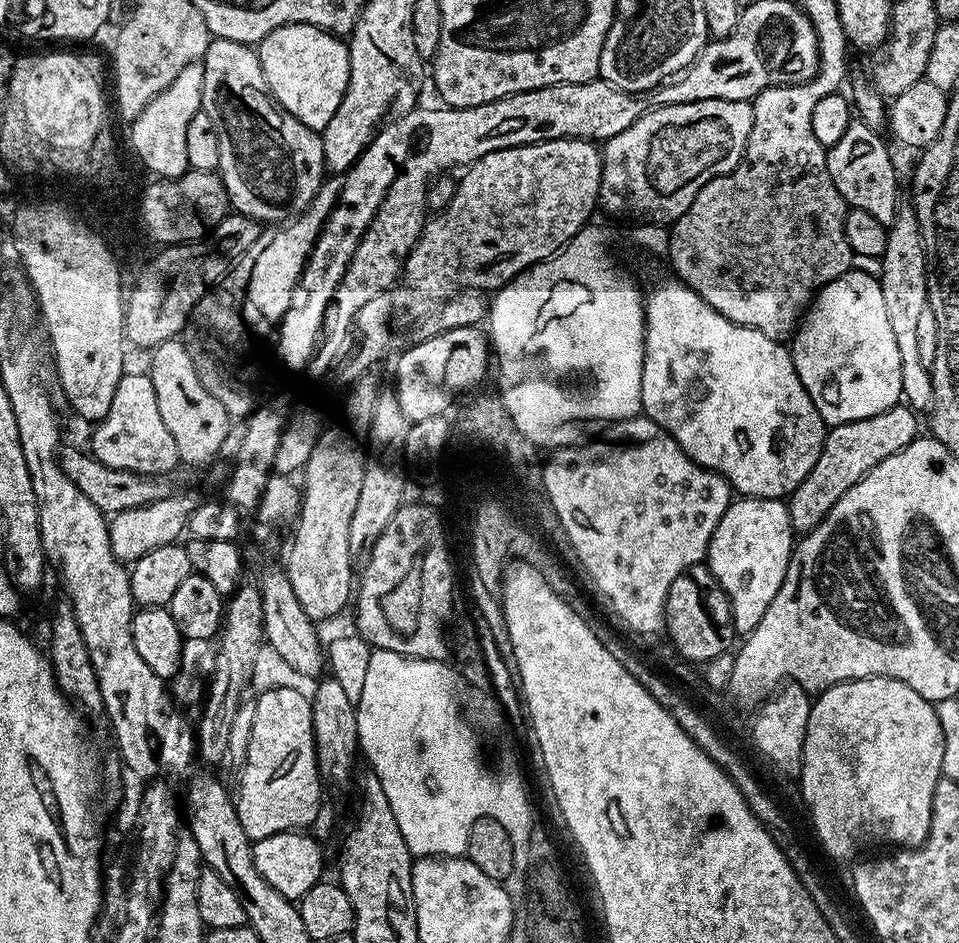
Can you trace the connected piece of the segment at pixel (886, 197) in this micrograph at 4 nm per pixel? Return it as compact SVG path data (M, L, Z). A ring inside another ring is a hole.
M853 119L846 134L842 134L842 139L834 147L827 149L828 169L845 205L866 210L866 214L874 214L878 222L888 226L895 218L898 207L896 168L892 165L892 156L880 135L877 129L866 126L863 120Z

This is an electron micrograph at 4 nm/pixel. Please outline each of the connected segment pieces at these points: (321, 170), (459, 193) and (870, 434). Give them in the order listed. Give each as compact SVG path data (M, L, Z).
M212 38L208 41L202 63L204 77L200 107L210 114L210 122L214 122L214 130L218 130L218 175L224 181L229 205L239 215L248 216L264 226L287 222L299 216L319 194L320 186L326 179L323 135L298 122L298 118L285 112L273 100L255 47Z
M579 138L571 140L543 140L537 144L523 144L517 148L494 150L490 154L483 156L481 160L475 160L472 164L467 165L465 172L468 173L464 177L459 177L453 200L446 205L443 211L437 211L432 216L434 217L433 220L431 217L425 223L424 229L420 231L420 236L416 239L415 246L404 259L403 279L405 281L408 279L422 295L429 296L432 302L444 301L448 297L458 295L460 292L479 290L484 294L488 294L493 290L503 288L504 285L509 284L521 272L525 272L526 269L532 268L536 264L541 264L543 260L549 260L551 256L555 256L569 240L572 240L580 233L581 228L591 221L588 219L591 218L592 211L597 211L598 208L603 161L604 157L601 149L593 141Z
M897 406L886 410L882 414L874 414L874 418L862 418L858 422L846 422L827 429L824 445L818 454L818 462L802 478L800 485L787 497L786 503L790 522L797 533L809 532L878 462L890 458L890 454L898 454L912 440L917 439L917 413L907 406Z

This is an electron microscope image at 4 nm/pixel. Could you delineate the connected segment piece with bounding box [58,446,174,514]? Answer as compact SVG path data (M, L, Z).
M64 446L61 447L58 459L66 478L70 478L70 482L74 482L74 486L78 486L78 490L82 490L82 494L86 494L86 498L90 498L90 502L94 502L94 506L98 506L98 510L102 513L115 514L131 508L141 508L173 495L174 487L172 488L171 482L168 481L171 479L167 475L139 476L130 470L118 470L106 466L85 449L84 452L80 448Z

